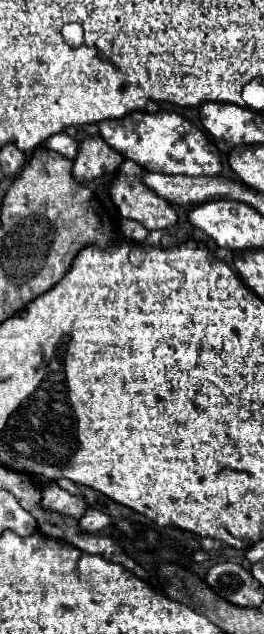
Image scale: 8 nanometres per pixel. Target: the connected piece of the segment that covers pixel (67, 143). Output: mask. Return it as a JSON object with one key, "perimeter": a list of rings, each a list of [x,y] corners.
{"perimeter":[[[59,132],[59,134],[53,134],[47,138],[45,146],[51,150],[51,152],[57,152],[61,156],[65,156],[67,160],[73,160],[75,154],[77,154],[77,142],[71,140],[67,134]]]}

